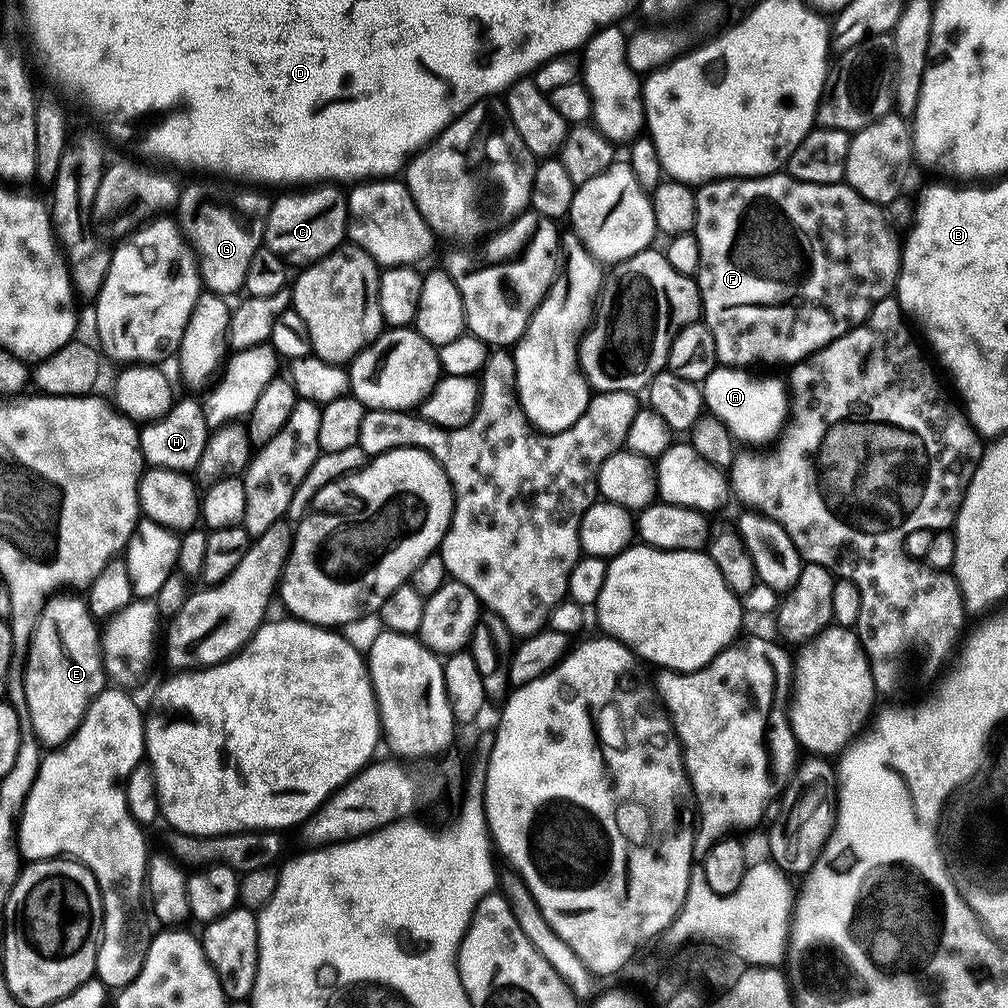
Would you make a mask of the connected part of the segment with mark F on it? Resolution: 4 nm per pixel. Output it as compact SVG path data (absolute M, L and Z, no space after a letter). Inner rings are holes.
M783 171L774 172L771 176L754 176L751 178L725 178L723 180L709 180L707 184L701 184L695 189L696 194L696 226L694 235L698 242L698 250L700 251L700 270L696 273L694 279L700 285L700 303L702 305L702 320L708 325L710 334L714 334L714 346L716 347L716 359L721 365L729 368L747 369L748 364L785 364L791 366L799 364L807 356L815 354L819 348L824 348L830 342L834 342L842 334L846 334L851 328L861 324L870 314L870 310L882 298L893 295L896 287L896 279L900 273L900 254L902 251L901 241L896 240L896 236L892 233L892 228L888 225L888 220L884 217L885 209L879 204L870 202L866 198L862 198L862 194L858 194L852 189L847 182L838 184L815 184L814 182L802 182L794 177L785 174Z

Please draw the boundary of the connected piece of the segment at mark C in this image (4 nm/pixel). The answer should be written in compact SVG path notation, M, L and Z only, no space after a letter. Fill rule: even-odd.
M322 184L305 189L304 194L288 194L280 197L270 210L267 209L263 245L272 253L278 254L286 264L296 268L307 267L341 247L347 235L348 202L347 195L337 188L339 187L334 184Z

